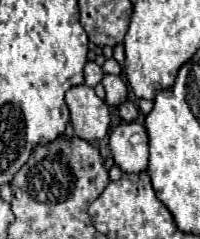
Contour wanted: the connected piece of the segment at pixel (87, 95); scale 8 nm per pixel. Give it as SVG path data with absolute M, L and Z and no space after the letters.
M76 85L66 93L74 133L86 141L100 141L110 127L110 107L92 87Z

